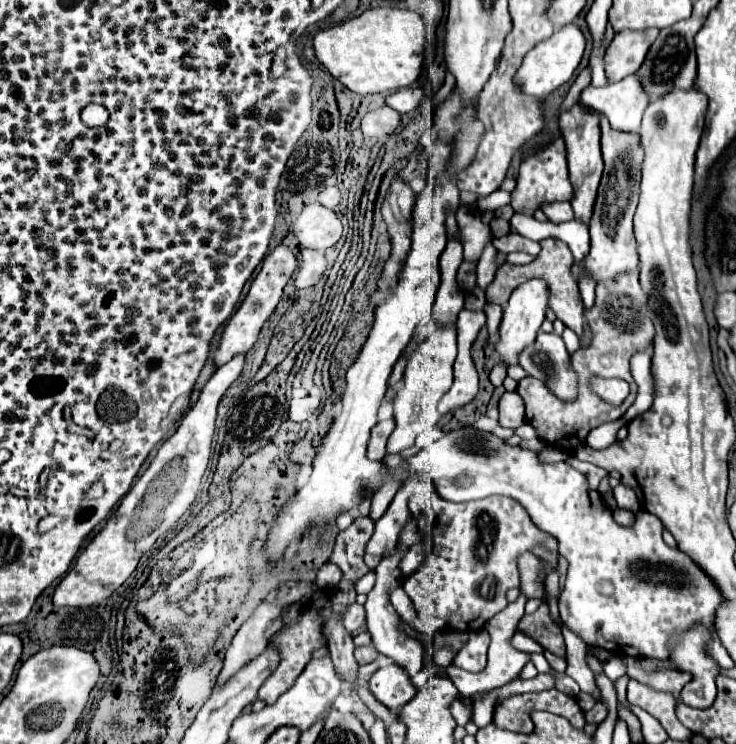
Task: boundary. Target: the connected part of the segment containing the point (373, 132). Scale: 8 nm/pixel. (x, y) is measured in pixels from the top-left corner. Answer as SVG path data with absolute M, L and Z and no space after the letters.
M384 106L374 112L368 112L362 118L362 134L366 138L386 140L398 128L398 124L400 124L400 114L388 106Z

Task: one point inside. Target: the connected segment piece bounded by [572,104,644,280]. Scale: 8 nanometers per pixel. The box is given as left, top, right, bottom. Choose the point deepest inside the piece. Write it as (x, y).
(613, 251)

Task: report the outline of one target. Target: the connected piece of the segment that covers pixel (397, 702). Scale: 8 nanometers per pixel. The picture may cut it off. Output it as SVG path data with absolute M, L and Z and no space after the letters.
M396 664L378 668L370 676L368 686L370 686L370 692L374 694L374 698L378 702L382 702L388 710L402 708L408 700L414 698L414 692L416 692L410 678L406 676L406 672Z

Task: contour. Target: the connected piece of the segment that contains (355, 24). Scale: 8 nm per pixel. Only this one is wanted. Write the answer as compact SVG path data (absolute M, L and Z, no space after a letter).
M372 8L360 14L358 18L352 18L344 24L318 32L314 36L312 46L320 64L348 90L356 94L376 94L410 86L420 76L424 62L424 44L426 44L426 24L418 12L400 8Z

